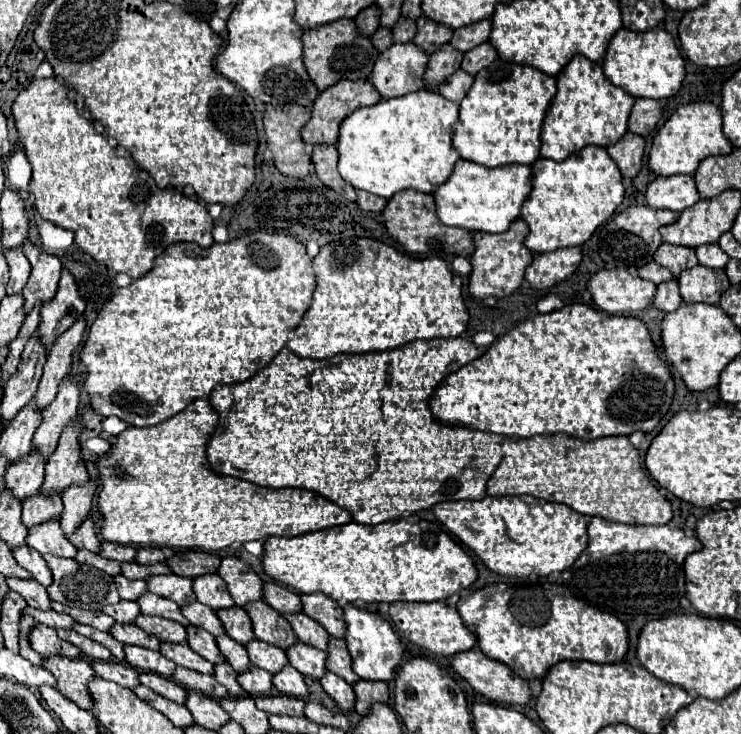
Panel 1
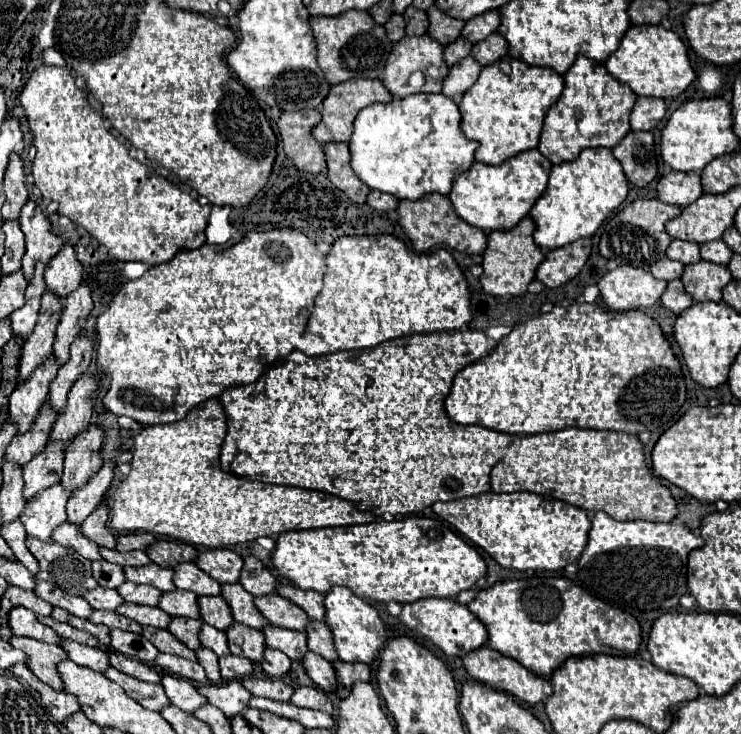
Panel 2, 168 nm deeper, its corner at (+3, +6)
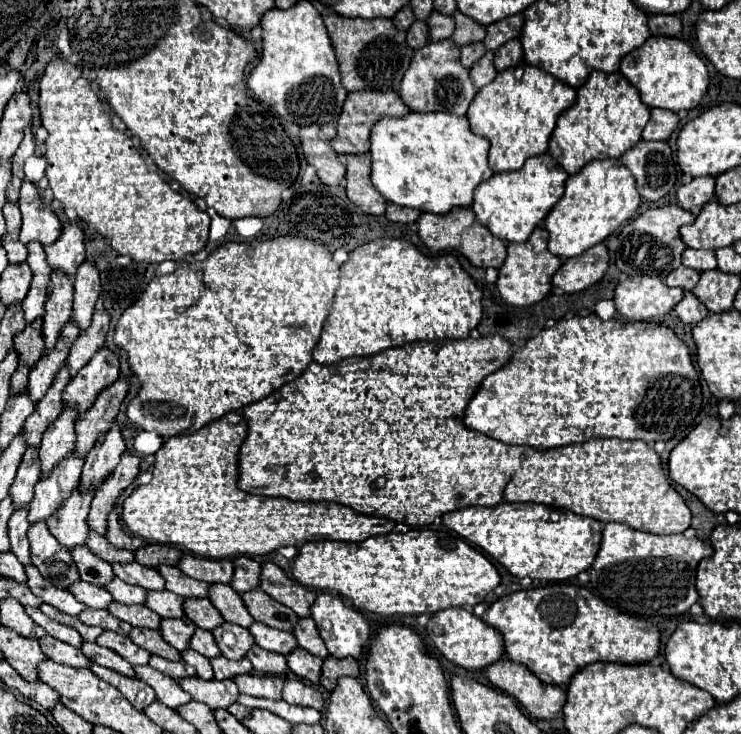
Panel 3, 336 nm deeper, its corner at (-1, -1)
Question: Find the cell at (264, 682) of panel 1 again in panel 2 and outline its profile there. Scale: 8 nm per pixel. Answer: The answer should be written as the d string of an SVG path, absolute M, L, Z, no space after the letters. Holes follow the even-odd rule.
M234 654L220 656L218 664L220 664L220 674L224 680L242 680L252 674L252 662L242 656L234 656Z

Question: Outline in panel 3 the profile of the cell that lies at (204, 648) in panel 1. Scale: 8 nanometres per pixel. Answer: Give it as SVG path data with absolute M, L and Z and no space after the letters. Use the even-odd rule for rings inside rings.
M182 617L182 619L162 619L162 625L160 625L162 637L178 651L188 649L190 639L192 639L192 631L196 631L196 625L192 625L192 621L188 621L186 617Z

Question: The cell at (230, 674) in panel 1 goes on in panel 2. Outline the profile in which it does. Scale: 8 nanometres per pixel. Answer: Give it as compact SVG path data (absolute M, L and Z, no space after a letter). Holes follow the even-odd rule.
M200 648L196 654L198 654L198 664L206 672L206 678L210 682L220 682L222 678L220 678L220 670L218 670L218 656L208 648Z

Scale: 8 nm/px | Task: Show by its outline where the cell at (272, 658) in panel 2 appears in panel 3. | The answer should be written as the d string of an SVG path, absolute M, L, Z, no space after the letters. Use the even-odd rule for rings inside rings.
M254 645L246 659L252 661L254 669L264 673L264 675L284 675L288 671L288 663L286 663L286 657L280 655L280 653L272 653L272 651L264 651L262 647Z

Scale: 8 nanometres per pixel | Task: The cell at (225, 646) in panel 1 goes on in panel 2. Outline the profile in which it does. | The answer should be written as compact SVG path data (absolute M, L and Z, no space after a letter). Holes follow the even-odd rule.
M202 624L202 628L200 628L200 644L202 644L204 648L214 650L216 656L226 656L226 654L230 654L228 642L226 642L226 634L224 634L222 630L216 630L214 626Z

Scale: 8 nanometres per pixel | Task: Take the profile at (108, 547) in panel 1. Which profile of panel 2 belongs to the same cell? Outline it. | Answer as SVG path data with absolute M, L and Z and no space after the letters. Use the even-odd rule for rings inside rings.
M102 498L96 510L84 520L82 530L84 530L84 536L94 540L98 546L116 548L116 538L114 538L114 532L108 528L108 518L110 518L110 510L106 506L106 498Z

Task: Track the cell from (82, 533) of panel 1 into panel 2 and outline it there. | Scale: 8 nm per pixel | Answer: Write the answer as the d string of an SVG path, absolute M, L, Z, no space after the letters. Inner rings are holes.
M104 462L102 468L82 488L72 492L68 500L68 522L76 522L80 526L84 518L92 514L92 510L102 500L104 490L110 486L114 478L114 466L114 462Z

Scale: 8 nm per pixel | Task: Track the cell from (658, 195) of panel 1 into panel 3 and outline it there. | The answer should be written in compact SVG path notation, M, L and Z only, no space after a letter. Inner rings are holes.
M696 177L688 185L680 185L676 191L678 205L688 211L702 207L704 203L712 201L712 197L714 197L714 179L712 177Z

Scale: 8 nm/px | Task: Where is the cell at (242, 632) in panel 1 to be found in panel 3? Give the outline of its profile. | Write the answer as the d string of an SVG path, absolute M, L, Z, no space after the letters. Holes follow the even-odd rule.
M198 597L186 599L184 611L192 623L196 623L200 629L206 629L206 631L212 631L224 623L224 617L220 617L220 611L208 599L198 599Z

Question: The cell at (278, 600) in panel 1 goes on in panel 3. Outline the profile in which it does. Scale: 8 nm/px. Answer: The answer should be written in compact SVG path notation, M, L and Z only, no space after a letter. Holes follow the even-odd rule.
M236 557L234 559L234 579L230 581L230 585L238 593L246 593L246 591L260 587L260 569L262 565L258 561L250 557Z

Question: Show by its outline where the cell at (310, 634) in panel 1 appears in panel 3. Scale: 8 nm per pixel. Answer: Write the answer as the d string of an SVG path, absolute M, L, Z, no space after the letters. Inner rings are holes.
M262 589L248 591L242 595L242 599L244 599L244 605L248 607L250 615L258 623L264 623L268 627L274 627L280 631L292 631L298 621L298 615L292 609L280 605L278 601L268 597Z

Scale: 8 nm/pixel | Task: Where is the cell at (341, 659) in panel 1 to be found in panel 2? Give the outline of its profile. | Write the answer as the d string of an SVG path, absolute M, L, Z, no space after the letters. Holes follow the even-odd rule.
M312 620L308 622L306 626L306 644L308 644L308 650L320 654L322 658L334 662L338 660L336 658L336 650L332 646L332 632L328 630L328 626L320 620Z

